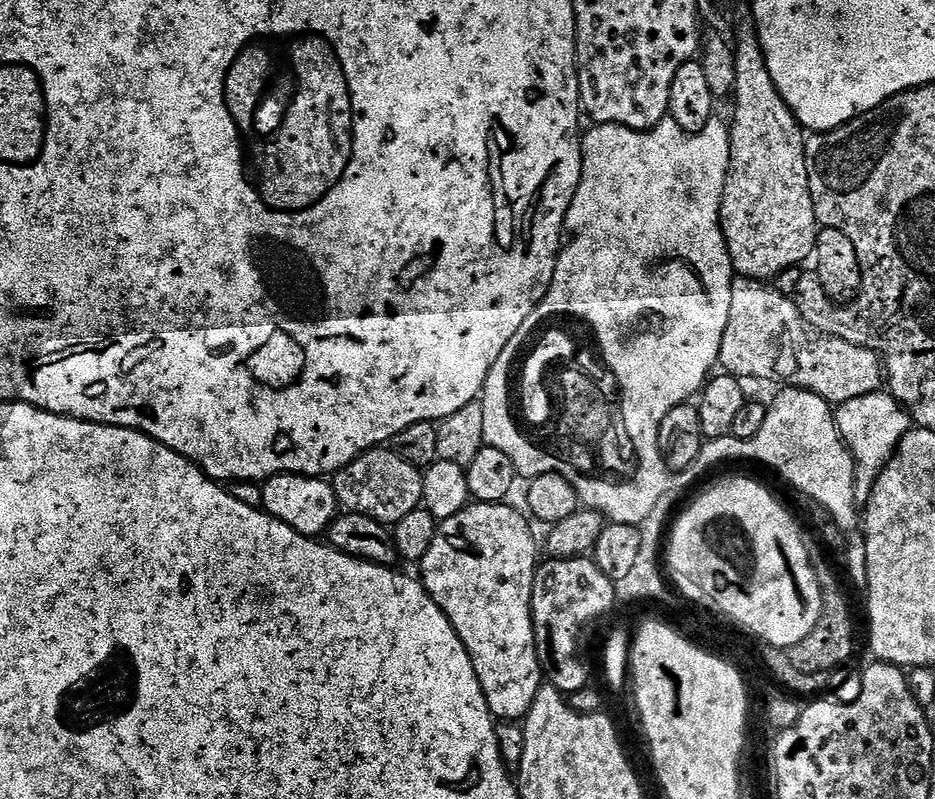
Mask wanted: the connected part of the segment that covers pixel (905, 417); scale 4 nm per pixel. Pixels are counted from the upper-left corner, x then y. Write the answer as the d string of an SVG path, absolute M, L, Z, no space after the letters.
M882 390L854 398L839 405L835 411L836 427L847 445L856 466L856 498L866 502L876 478L905 433L911 431L911 416L895 398Z

